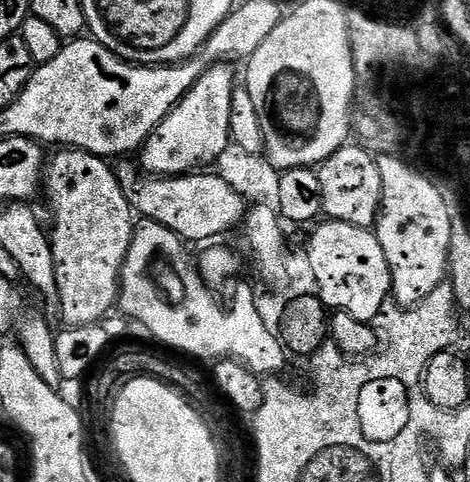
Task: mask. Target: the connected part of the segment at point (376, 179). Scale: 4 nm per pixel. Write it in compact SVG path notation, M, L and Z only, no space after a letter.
M346 144L341 146L333 155L320 164L319 184L322 186L322 208L326 219L369 228L376 223L377 213L381 211L383 180L379 176L377 158L364 145L356 145Z

